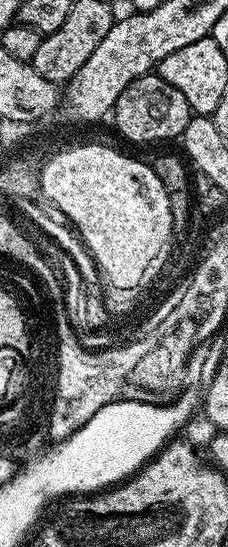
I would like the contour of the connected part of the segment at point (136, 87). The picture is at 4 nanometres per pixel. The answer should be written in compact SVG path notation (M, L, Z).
M148 74L129 82L129 86L121 90L121 98L117 98L113 109L116 130L135 144L159 144L162 140L178 141L192 115L189 102L185 102L185 94L181 94L177 86L169 86L169 82L165 82L157 74Z

